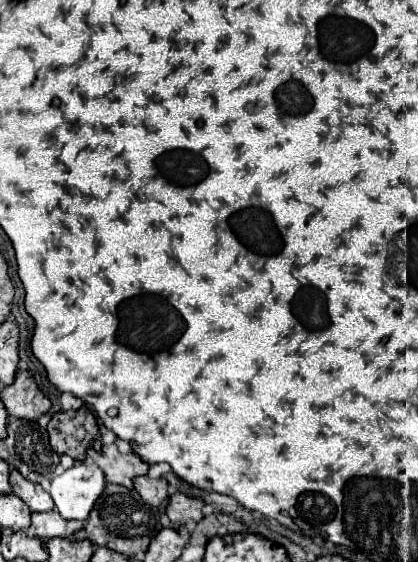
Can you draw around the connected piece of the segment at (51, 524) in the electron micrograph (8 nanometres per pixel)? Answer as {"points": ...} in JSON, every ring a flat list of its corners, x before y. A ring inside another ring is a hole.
{"points":[[56,509,48,511,48,513,32,513,32,525,26,531,26,535,30,537,38,537,42,543,46,543,52,537,72,537,74,531,82,529,84,523,82,521,64,521]]}

